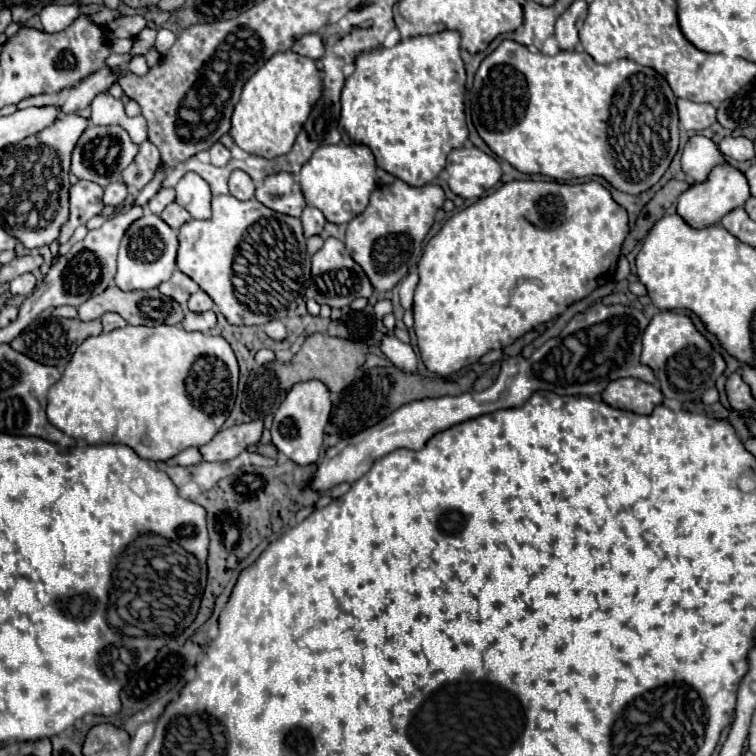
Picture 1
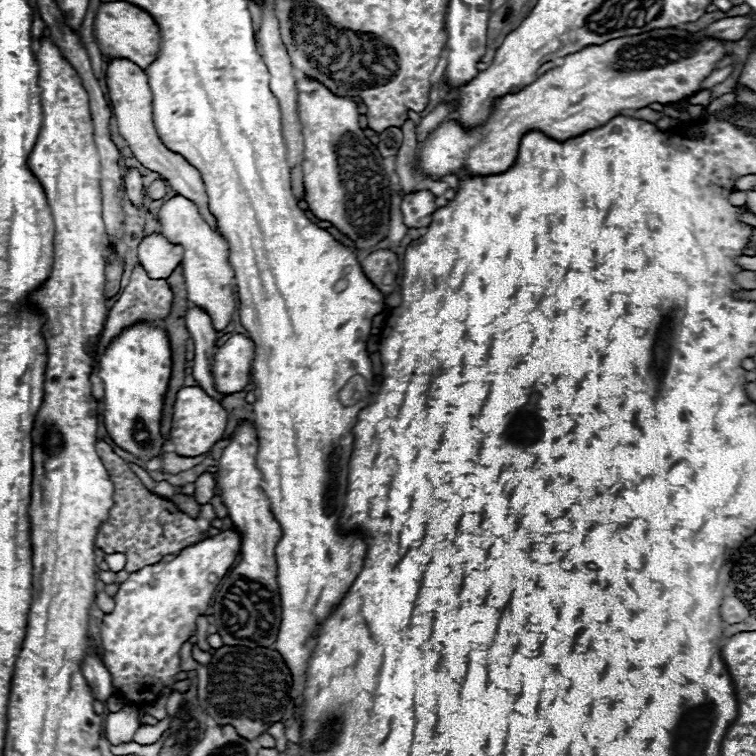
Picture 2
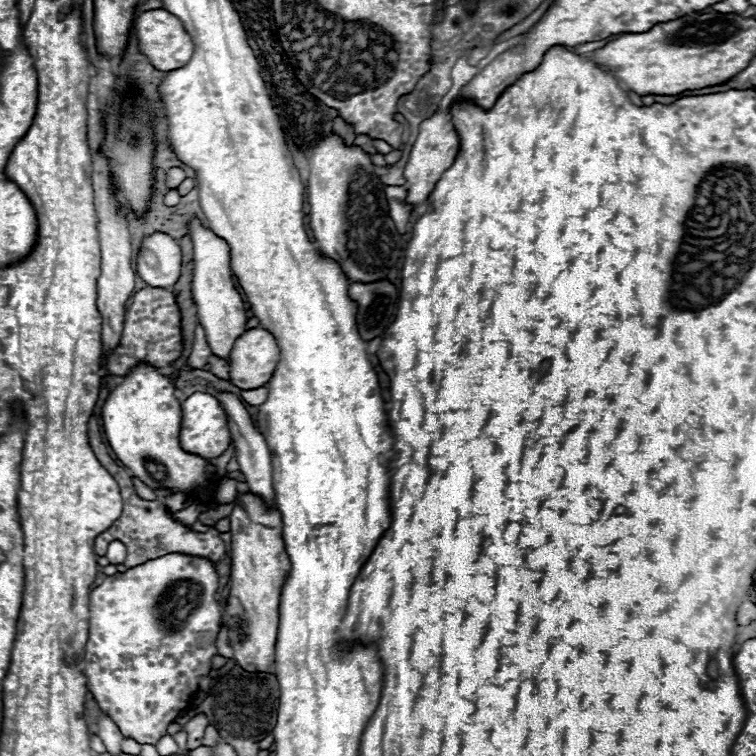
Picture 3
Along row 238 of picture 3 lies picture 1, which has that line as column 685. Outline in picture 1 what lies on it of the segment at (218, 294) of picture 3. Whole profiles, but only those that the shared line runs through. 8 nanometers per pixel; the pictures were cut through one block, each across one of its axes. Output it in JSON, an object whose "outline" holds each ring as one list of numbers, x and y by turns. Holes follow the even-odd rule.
{"outline":[[720,164,710,172,706,182,696,182,686,192,680,194,678,204,676,204,676,214,682,216,686,224,700,230,704,226,720,224,724,214,732,212,734,208,744,206,744,202,748,198,750,198,750,188,748,188,748,182,746,182,744,174,740,170,736,170,734,166,730,166,730,164]]}

